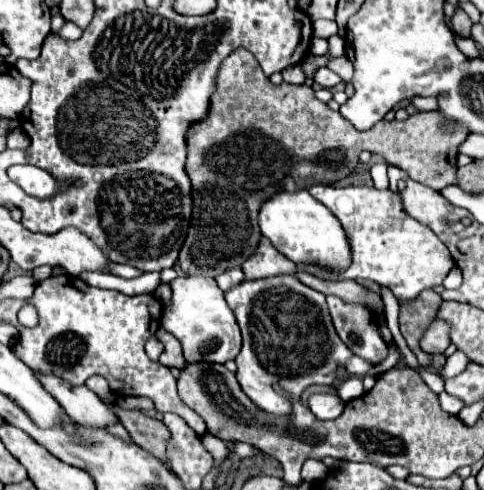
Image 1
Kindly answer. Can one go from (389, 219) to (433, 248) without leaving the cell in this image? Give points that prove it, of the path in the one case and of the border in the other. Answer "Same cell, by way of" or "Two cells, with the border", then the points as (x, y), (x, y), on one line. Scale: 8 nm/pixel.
Same cell, by way of (408, 236), (423, 248)

